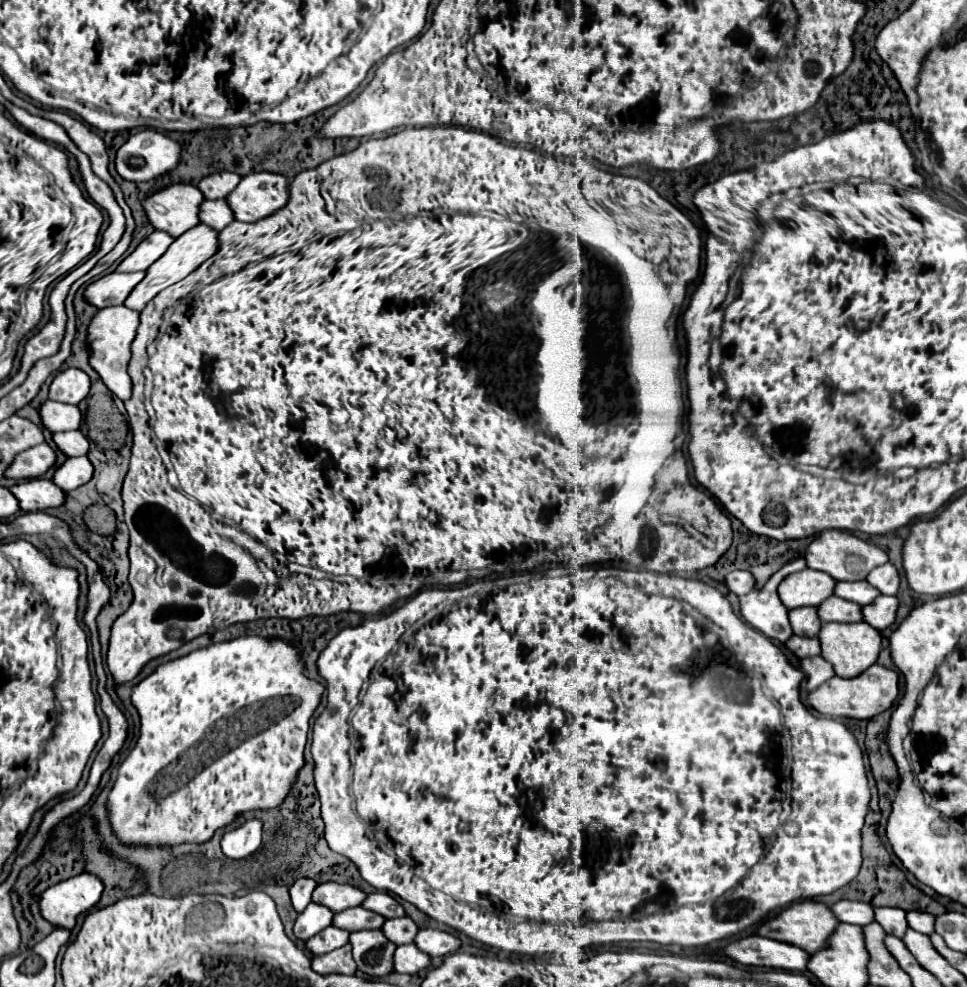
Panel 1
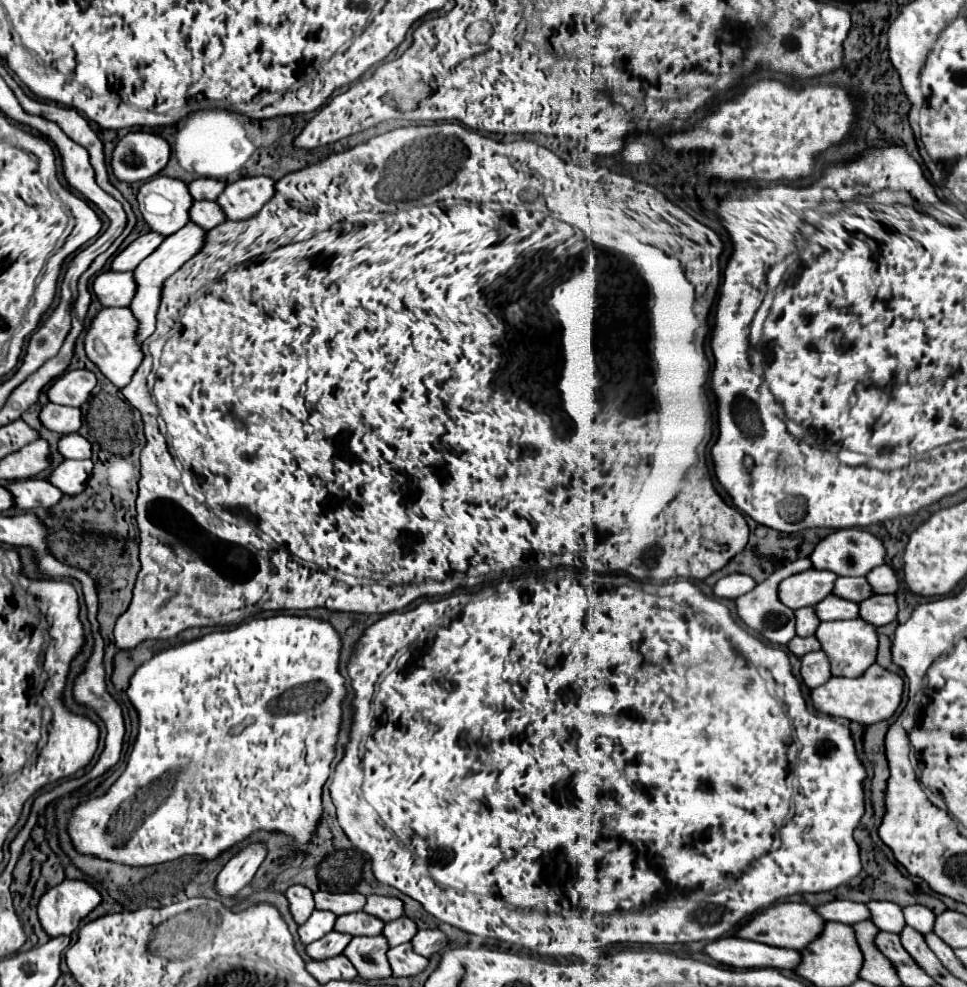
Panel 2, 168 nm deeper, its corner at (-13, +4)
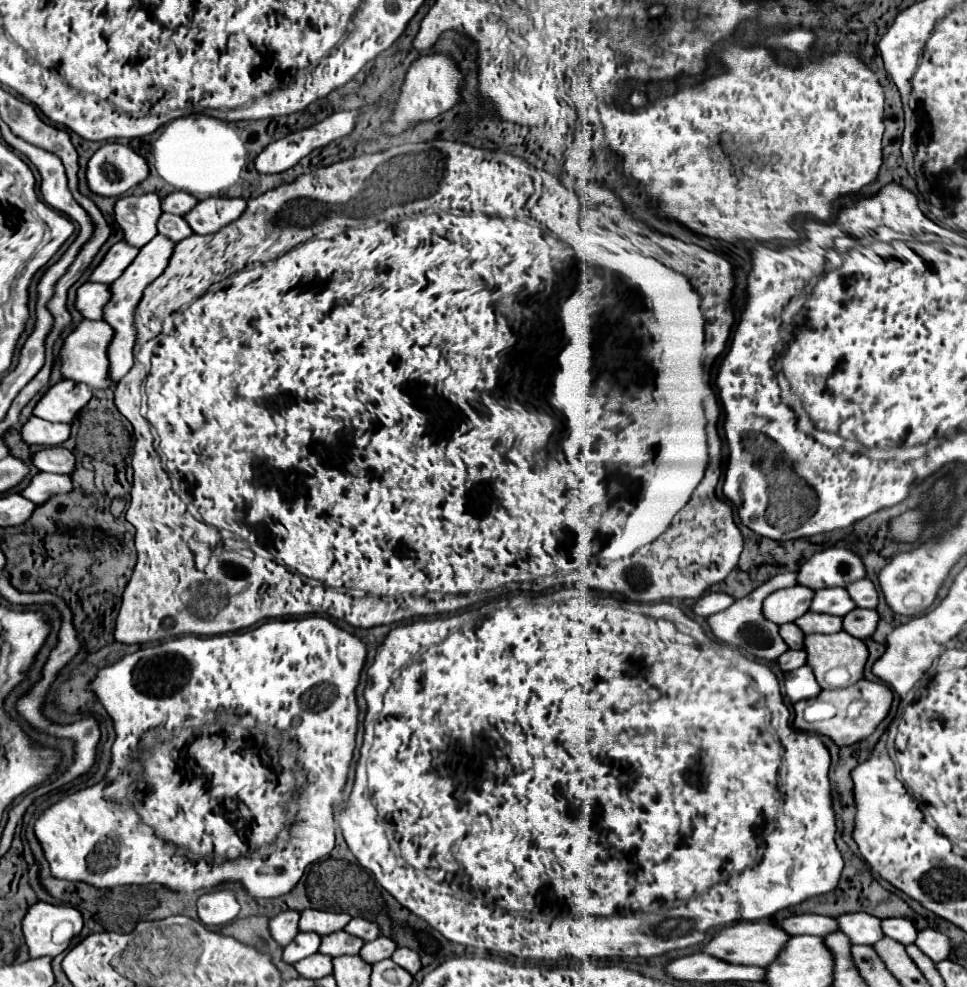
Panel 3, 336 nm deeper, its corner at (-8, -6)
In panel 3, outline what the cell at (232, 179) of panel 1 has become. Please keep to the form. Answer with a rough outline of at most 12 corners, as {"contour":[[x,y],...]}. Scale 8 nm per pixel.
{"contour":[[174,191],[162,201],[162,211],[186,215],[196,197]]}

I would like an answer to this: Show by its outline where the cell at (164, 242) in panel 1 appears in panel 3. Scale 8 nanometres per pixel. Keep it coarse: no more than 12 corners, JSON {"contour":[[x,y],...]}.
{"contour":[[116,243],[90,275],[112,285],[136,259],[138,247]]}

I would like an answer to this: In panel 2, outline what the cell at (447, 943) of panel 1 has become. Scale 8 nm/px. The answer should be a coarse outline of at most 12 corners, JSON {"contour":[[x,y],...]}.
{"contour":[[437,929],[419,931],[411,939],[415,953],[429,959],[447,947]]}

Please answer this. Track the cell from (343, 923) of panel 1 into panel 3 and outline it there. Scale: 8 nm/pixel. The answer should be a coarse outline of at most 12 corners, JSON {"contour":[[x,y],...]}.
{"contour":[[346,931],[324,935],[320,953],[358,955],[364,941]]}

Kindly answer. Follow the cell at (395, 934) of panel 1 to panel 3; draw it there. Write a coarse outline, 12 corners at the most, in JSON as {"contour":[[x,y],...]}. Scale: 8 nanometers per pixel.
{"contour":[[378,937],[362,947],[360,957],[374,965],[398,947],[394,939]]}

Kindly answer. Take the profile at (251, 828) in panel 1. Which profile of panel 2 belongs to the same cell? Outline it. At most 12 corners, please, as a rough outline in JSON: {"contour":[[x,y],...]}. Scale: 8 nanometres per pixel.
{"contour":[[251,843],[217,875],[219,897],[237,897],[265,859],[263,843]]}

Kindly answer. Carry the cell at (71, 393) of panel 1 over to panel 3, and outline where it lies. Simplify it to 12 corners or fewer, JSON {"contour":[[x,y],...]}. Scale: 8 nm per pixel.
{"contour":[[64,379],[36,403],[34,415],[70,423],[92,399],[84,383]]}

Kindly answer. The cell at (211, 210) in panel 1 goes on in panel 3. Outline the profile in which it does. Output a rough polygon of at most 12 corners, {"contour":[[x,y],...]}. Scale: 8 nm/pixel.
{"contour":[[164,213],[158,231],[172,241],[194,235],[182,215]]}

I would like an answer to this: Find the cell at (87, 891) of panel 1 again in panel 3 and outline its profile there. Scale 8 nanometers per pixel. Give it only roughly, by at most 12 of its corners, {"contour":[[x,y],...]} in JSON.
{"contour":[[34,903],[22,921],[30,957],[56,957],[80,935],[82,913]]}

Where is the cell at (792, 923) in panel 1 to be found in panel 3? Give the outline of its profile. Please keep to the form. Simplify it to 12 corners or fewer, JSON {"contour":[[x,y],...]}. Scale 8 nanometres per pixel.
{"contour":[[764,921],[720,929],[702,951],[768,967],[788,933]]}

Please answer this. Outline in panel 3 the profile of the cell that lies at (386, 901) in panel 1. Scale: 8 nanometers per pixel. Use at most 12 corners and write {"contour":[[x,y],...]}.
{"contour":[[354,917],[344,931],[364,941],[380,935],[376,923]]}

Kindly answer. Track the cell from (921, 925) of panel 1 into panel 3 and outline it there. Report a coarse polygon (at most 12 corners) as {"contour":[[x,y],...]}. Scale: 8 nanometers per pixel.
{"contour":[[904,917],[884,919],[886,937],[914,943],[918,929]]}

